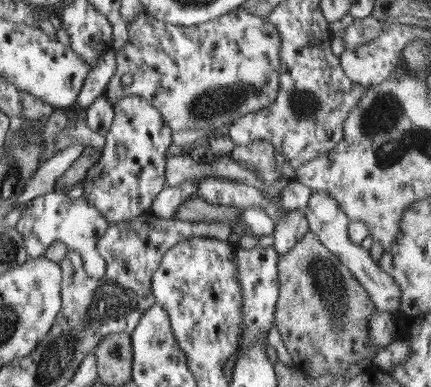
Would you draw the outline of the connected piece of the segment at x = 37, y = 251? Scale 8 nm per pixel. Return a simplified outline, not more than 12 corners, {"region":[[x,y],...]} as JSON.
{"region":[[85,198],[25,202],[17,231],[32,258],[61,241],[103,276],[96,246],[109,222]]}

